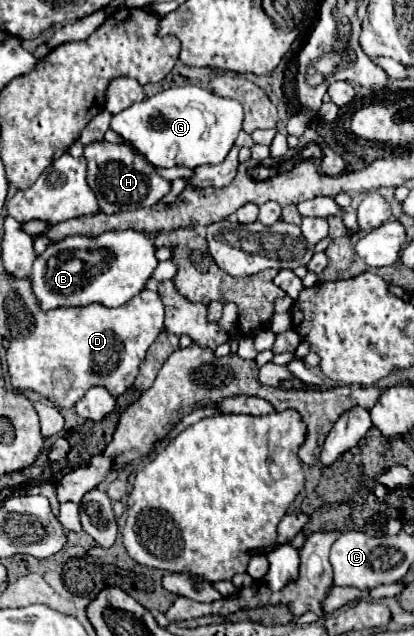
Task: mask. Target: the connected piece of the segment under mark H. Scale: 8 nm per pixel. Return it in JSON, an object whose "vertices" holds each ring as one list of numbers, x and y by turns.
{"vertices":[[106,141,90,143,84,147,84,159,88,161,88,185,98,199,100,211,106,215,114,215,116,211,132,211,136,207,152,207,170,191,170,181,154,173,148,161,134,155,128,145,112,145]]}

